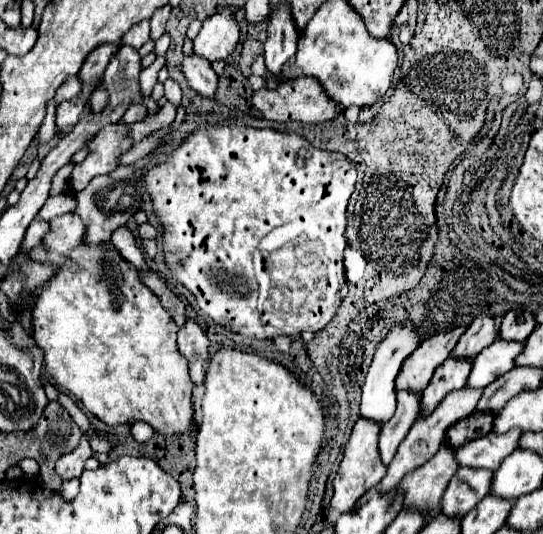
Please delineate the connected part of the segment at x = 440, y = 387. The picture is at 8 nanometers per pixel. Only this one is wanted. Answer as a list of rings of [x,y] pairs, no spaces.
[[[448,357],[444,365],[440,365],[434,371],[434,377],[430,379],[428,387],[422,391],[422,415],[428,415],[436,409],[436,405],[454,389],[462,389],[466,385],[466,377],[470,375],[472,359],[470,361],[458,361],[454,357]]]

